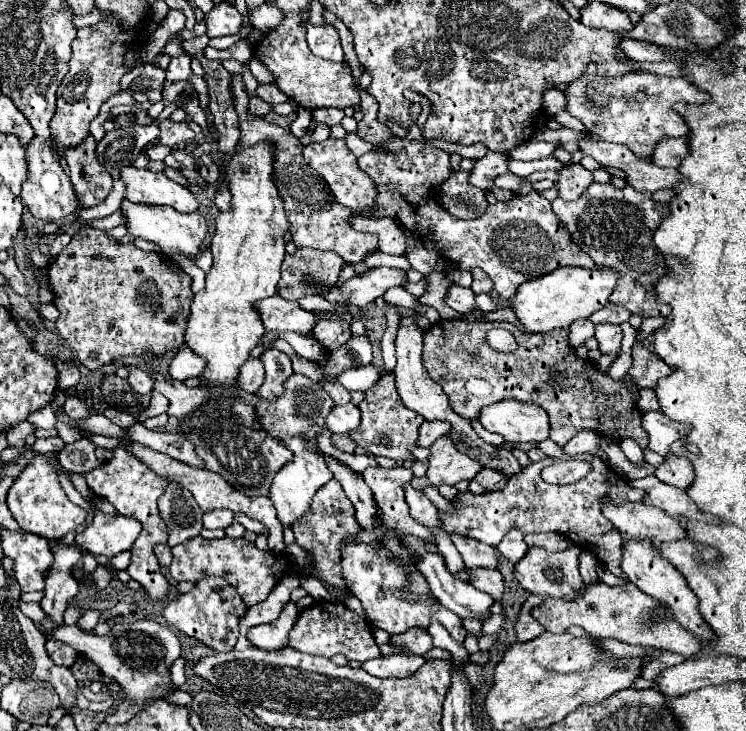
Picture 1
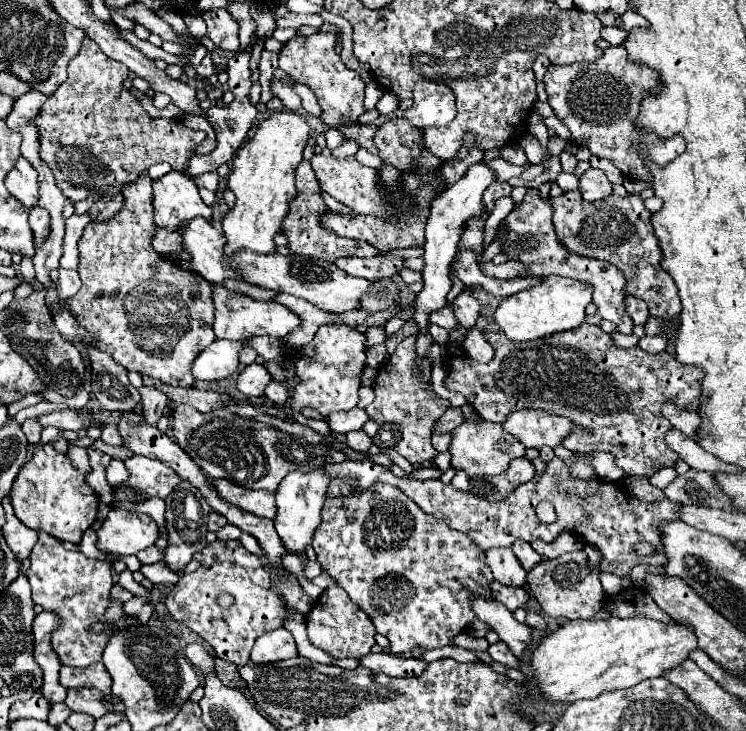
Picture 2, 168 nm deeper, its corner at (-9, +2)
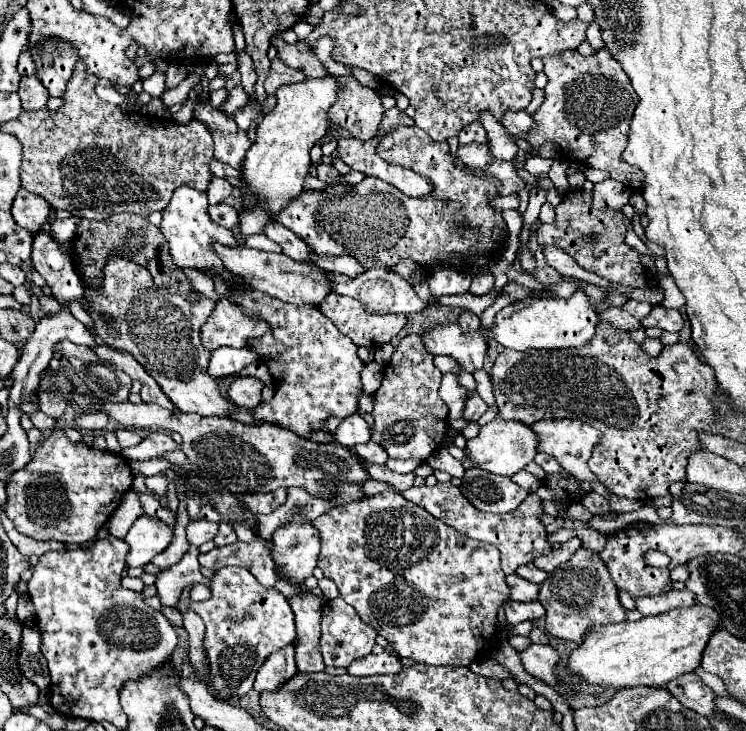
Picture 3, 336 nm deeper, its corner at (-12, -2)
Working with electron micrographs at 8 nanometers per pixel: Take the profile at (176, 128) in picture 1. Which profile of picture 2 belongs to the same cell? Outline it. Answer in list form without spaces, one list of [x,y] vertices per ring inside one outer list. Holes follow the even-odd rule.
[[[85,38],[79,54],[67,66],[67,80],[59,86],[59,90],[49,96],[49,100],[41,106],[39,114],[35,116],[35,126],[39,128],[39,156],[47,166],[53,170],[55,184],[71,202],[79,202],[89,198],[89,194],[99,192],[101,196],[117,194],[123,190],[125,184],[135,182],[141,174],[147,172],[149,166],[157,162],[169,162],[173,170],[185,172],[185,162],[195,152],[195,146],[205,140],[205,132],[187,128],[181,120],[175,118],[157,118],[153,120],[137,102],[137,98],[121,86],[127,78],[125,64],[113,62],[101,54],[99,46]]]

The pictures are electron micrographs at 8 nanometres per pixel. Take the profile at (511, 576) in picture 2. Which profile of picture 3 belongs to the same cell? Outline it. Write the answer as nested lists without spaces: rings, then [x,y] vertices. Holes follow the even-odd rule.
[[[508,574],[506,576],[506,584],[510,586],[510,596],[516,602],[532,602],[538,598],[538,590],[540,586],[534,582],[528,582],[524,578],[520,578],[518,574]]]

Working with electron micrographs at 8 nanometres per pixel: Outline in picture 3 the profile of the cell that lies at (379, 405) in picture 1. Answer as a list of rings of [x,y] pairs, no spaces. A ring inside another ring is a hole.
[[[408,334],[396,346],[392,360],[384,368],[384,380],[374,394],[374,432],[372,440],[380,444],[390,458],[426,462],[442,444],[448,406],[438,396],[442,372],[434,366],[434,354],[424,348],[422,334]]]

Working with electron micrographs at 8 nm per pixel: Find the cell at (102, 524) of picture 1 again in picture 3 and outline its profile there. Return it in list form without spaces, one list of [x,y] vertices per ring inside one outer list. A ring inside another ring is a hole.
[[[142,514],[136,518],[128,534],[124,536],[124,542],[130,546],[128,550],[128,566],[144,566],[148,564],[156,554],[160,554],[172,540],[172,528],[164,524],[162,520]]]

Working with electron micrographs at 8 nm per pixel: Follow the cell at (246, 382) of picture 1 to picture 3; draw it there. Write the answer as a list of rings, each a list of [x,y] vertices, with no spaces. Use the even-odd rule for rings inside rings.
[[[236,378],[228,390],[228,398],[244,408],[256,408],[260,404],[264,382],[258,378]]]

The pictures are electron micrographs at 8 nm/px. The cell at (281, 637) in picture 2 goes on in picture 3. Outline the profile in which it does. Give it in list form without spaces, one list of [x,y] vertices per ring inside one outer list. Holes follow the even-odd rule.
[[[288,644],[278,652],[272,652],[266,662],[260,666],[254,688],[262,690],[276,690],[276,686],[284,684],[292,674],[296,674],[296,660],[294,660],[294,646]]]

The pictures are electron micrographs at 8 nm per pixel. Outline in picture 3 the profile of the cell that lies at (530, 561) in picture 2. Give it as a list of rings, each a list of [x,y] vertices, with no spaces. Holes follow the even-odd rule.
[[[534,562],[522,564],[522,566],[516,570],[516,574],[522,576],[522,578],[526,578],[526,580],[530,580],[530,582],[536,582],[536,584],[542,584],[544,578],[548,576],[544,570],[538,570],[538,568],[534,566]]]

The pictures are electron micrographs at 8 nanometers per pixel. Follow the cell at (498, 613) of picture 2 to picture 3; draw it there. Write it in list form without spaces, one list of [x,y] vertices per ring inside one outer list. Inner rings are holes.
[[[530,644],[526,650],[520,652],[520,658],[522,658],[522,664],[524,664],[524,670],[540,680],[544,680],[546,684],[550,684],[554,690],[562,692],[562,694],[568,694],[568,690],[560,688],[556,678],[552,676],[552,670],[558,662],[558,654],[552,646],[548,644]]]

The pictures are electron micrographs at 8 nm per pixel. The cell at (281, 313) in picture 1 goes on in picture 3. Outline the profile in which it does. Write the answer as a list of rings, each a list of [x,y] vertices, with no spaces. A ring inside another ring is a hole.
[[[220,298],[208,322],[202,326],[202,342],[208,350],[220,346],[246,348],[248,340],[264,336],[272,326],[262,318],[250,318],[242,308],[230,298]]]

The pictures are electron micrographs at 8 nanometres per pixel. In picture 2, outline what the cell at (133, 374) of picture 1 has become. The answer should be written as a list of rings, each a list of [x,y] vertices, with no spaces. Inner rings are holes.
[[[141,386],[139,388],[139,394],[141,394],[141,404],[143,404],[143,418],[149,426],[157,426],[159,418],[163,416],[163,410],[167,406],[167,398],[157,392],[155,388],[147,388],[147,386]]]

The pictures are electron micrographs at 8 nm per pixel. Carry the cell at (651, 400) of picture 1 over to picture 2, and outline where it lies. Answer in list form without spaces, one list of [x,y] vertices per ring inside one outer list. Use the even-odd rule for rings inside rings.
[[[665,404],[663,406],[663,416],[677,428],[681,430],[683,434],[695,438],[697,436],[697,430],[701,426],[701,418],[697,412],[681,412],[677,410],[675,404]]]

